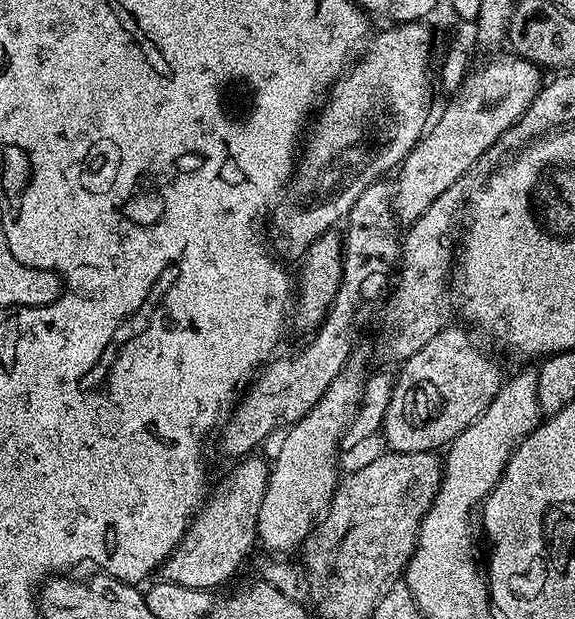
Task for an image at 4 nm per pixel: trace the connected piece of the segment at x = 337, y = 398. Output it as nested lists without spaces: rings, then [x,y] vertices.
[[[356,359],[333,379],[316,405],[284,434],[269,468],[269,481],[257,515],[257,540],[272,553],[297,550],[313,530],[337,486],[336,453],[340,440],[357,411],[364,382],[364,370]]]

